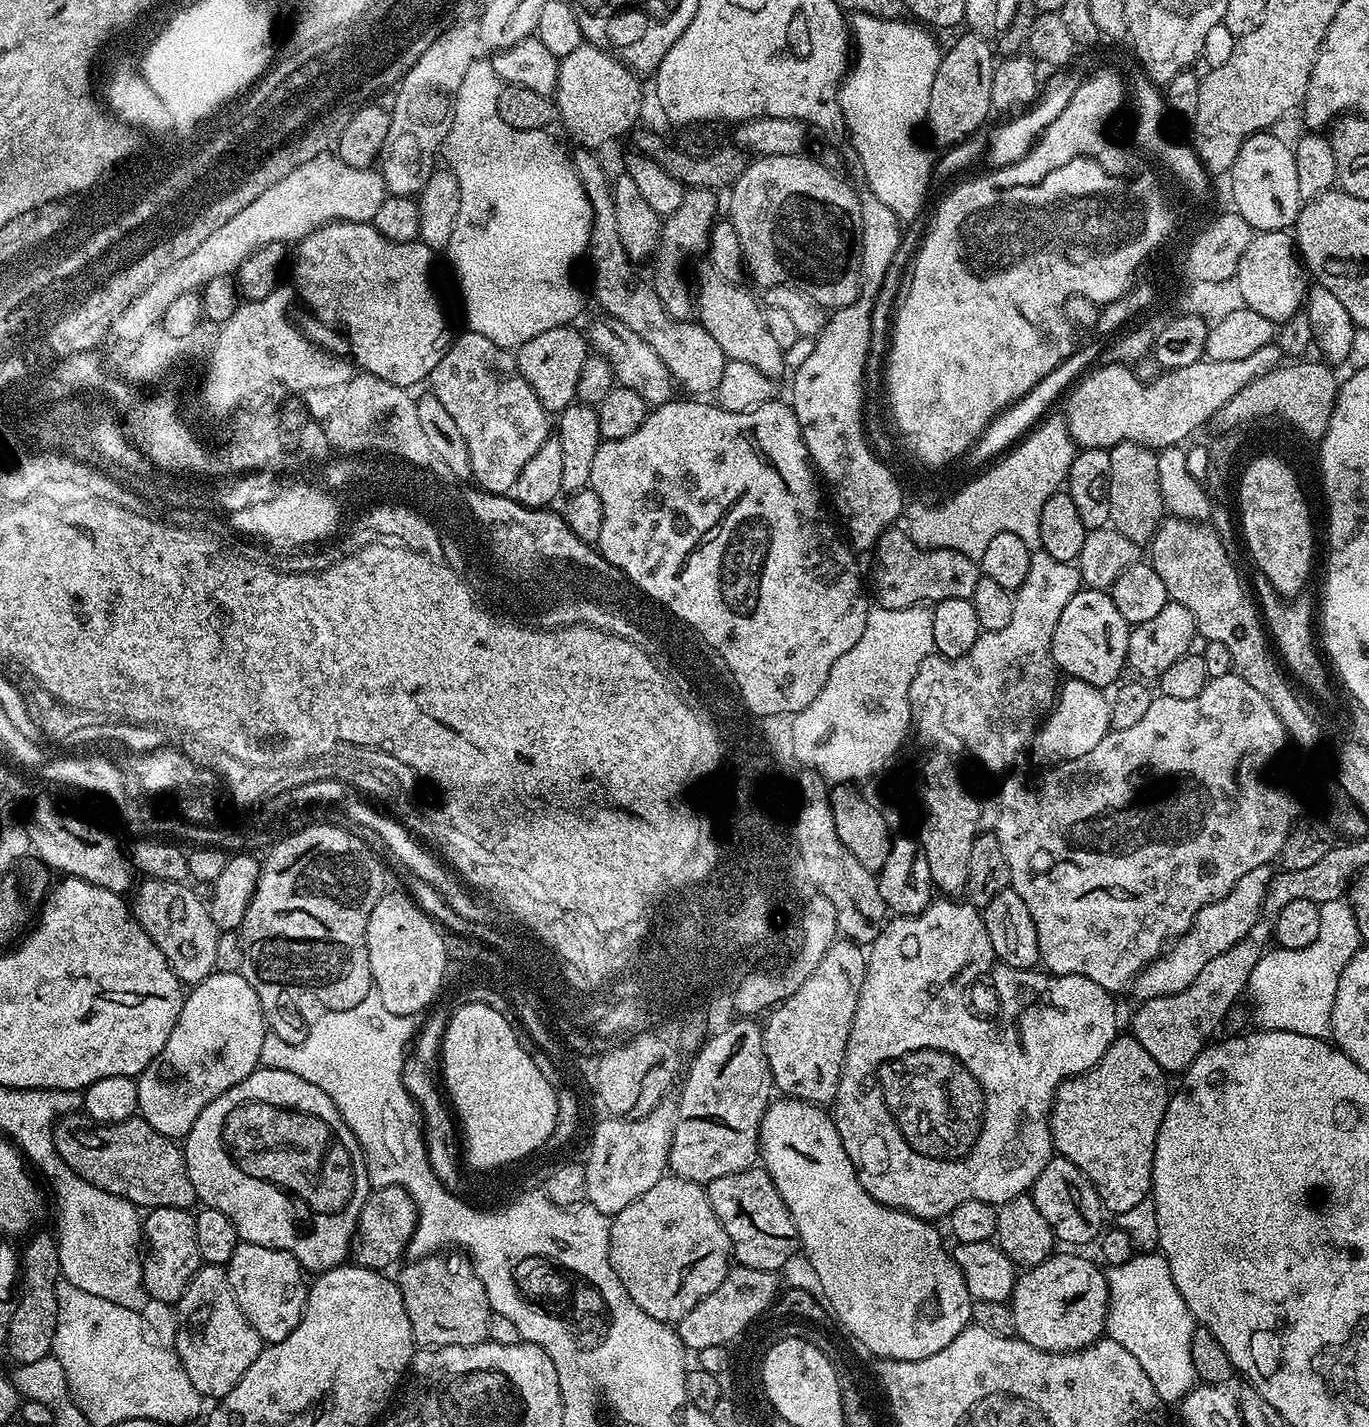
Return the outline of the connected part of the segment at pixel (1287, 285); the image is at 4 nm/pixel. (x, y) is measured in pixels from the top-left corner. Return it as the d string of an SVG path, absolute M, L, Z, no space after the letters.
M1276 231L1253 235L1236 267L1235 284L1244 299L1241 300L1243 307L1262 314L1267 320L1283 322L1305 307L1310 280L1293 237L1287 231Z

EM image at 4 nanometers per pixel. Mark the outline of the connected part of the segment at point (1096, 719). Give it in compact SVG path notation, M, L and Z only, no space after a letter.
M1065 679L1056 703L1036 733L1034 749L1036 748L1037 754L1044 760L1052 760L1048 762L1059 762L1073 760L1086 754L1086 750L1094 750L1094 746L1098 746L1098 742L1102 742L1104 735L1112 728L1112 705L1109 697L1104 695L1105 693L1093 684Z

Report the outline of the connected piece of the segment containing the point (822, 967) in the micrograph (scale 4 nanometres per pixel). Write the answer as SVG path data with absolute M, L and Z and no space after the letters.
M837 939L806 982L767 1013L768 1021L762 1024L766 1062L770 1062L773 1085L781 1088L785 1097L821 1106L835 1101L865 967L865 949Z

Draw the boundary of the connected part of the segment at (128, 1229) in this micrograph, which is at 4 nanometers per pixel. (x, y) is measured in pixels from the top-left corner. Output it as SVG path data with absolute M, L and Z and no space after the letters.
M65 1171L63 1175L56 1180L55 1235L58 1237L56 1256L60 1260L60 1276L67 1283L78 1286L78 1290L86 1290L86 1294L95 1294L97 1298L106 1298L106 1302L115 1302L117 1306L126 1306L126 1310L140 1312L143 1304L150 1300L144 1288L142 1248L136 1245L142 1240L141 1225L131 1224L116 1213L117 1197L95 1188L73 1172Z

